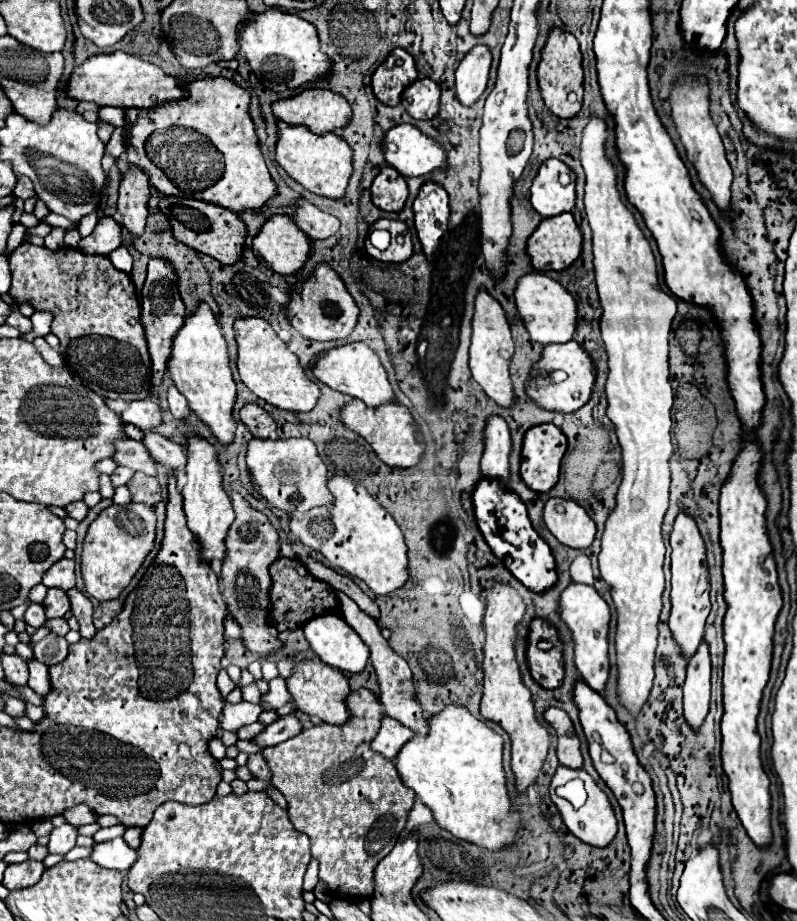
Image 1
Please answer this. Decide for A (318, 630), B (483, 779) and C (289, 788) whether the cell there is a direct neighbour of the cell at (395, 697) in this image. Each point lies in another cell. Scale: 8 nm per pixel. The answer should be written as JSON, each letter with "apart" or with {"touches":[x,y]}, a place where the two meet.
{"A":{"touches":[359,636]},"B":{"touches":[428,729]},"C":{"touches":[382,705]}}

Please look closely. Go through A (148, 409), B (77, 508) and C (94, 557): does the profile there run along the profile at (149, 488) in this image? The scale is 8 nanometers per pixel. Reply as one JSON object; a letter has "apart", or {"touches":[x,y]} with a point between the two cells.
{"A":"apart","B":"apart","C":{"touches":[142,503]}}

